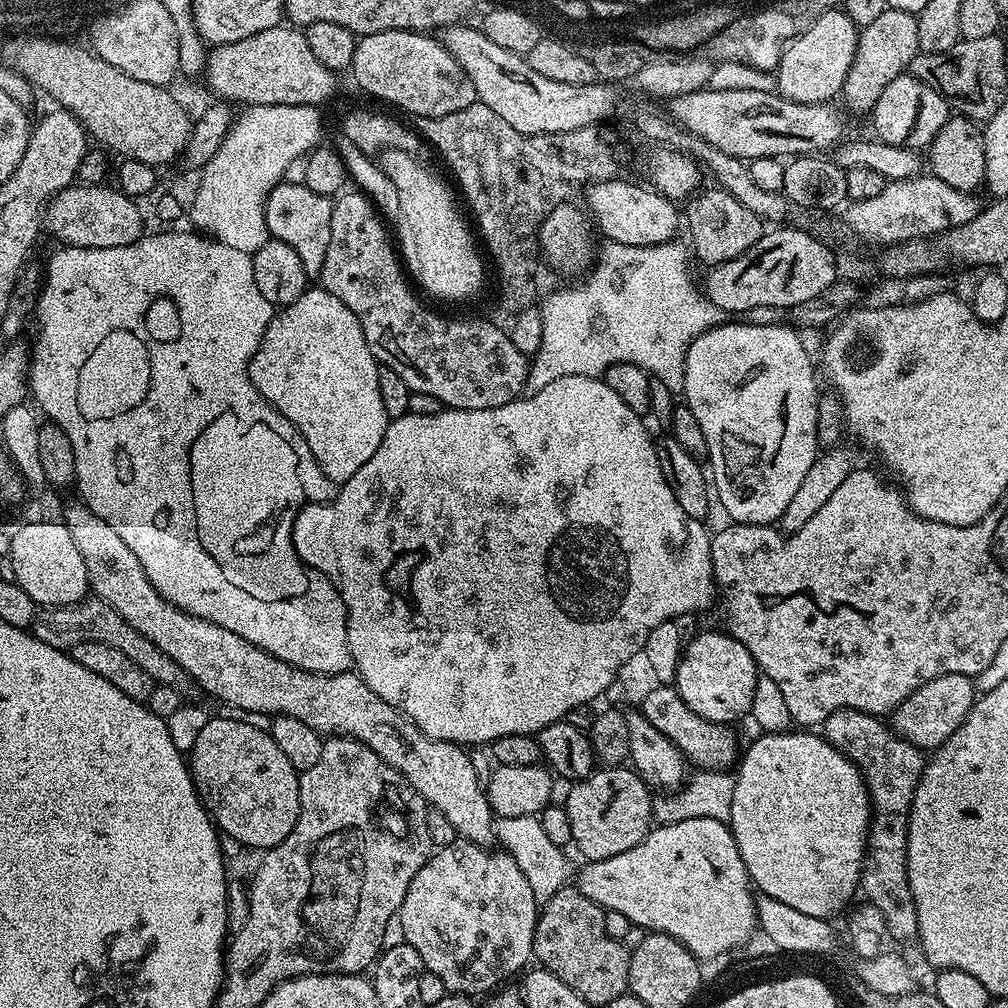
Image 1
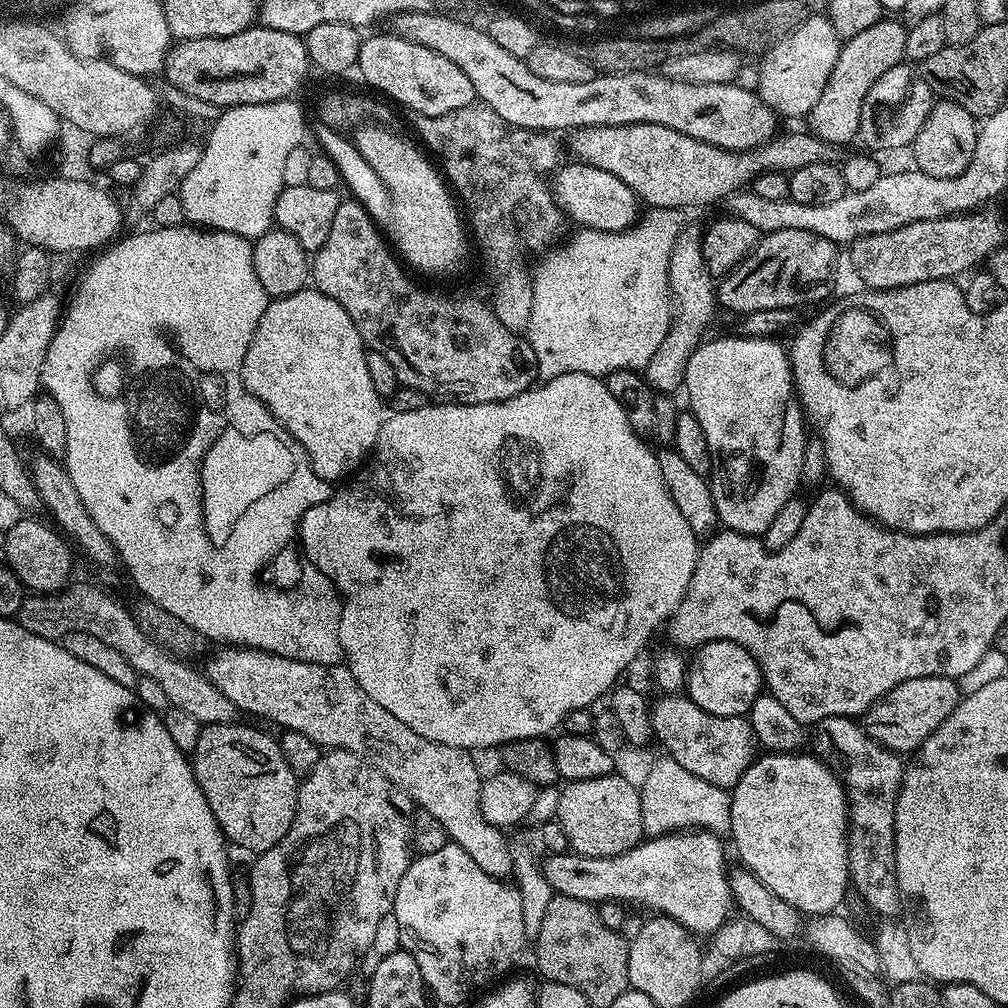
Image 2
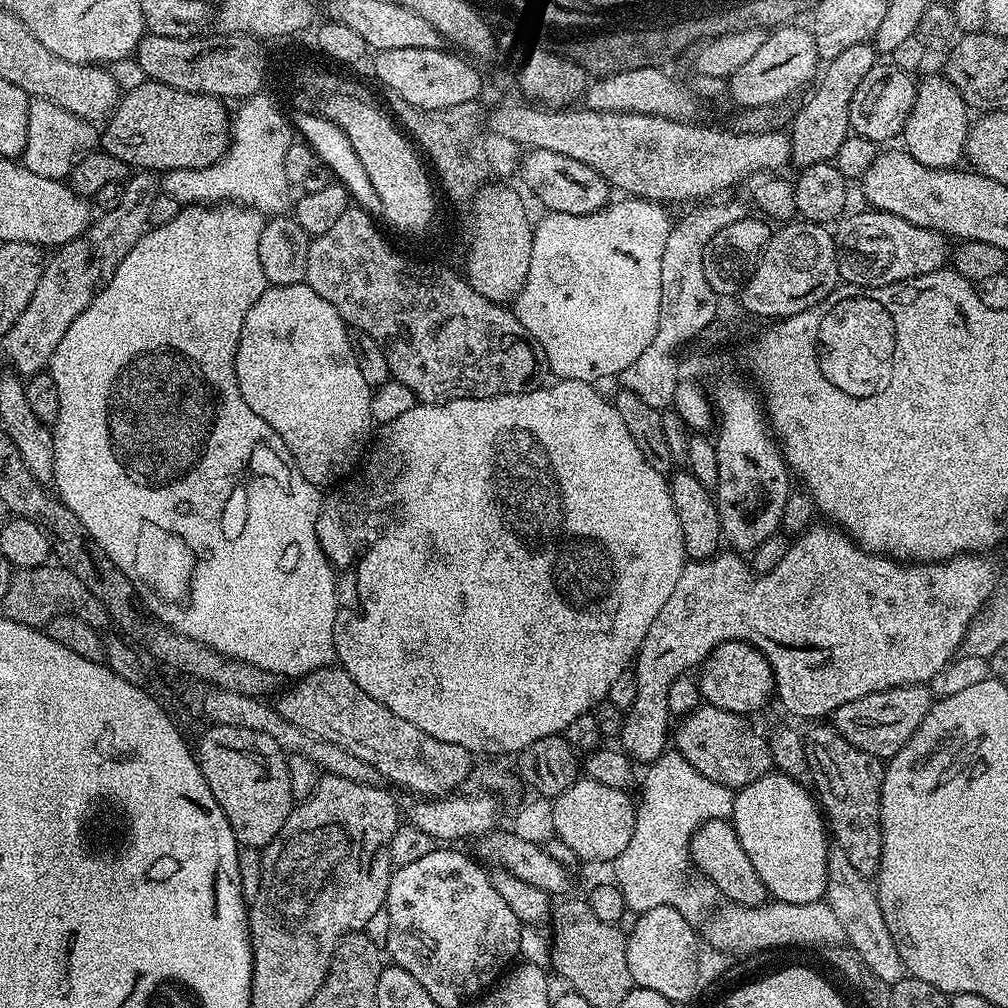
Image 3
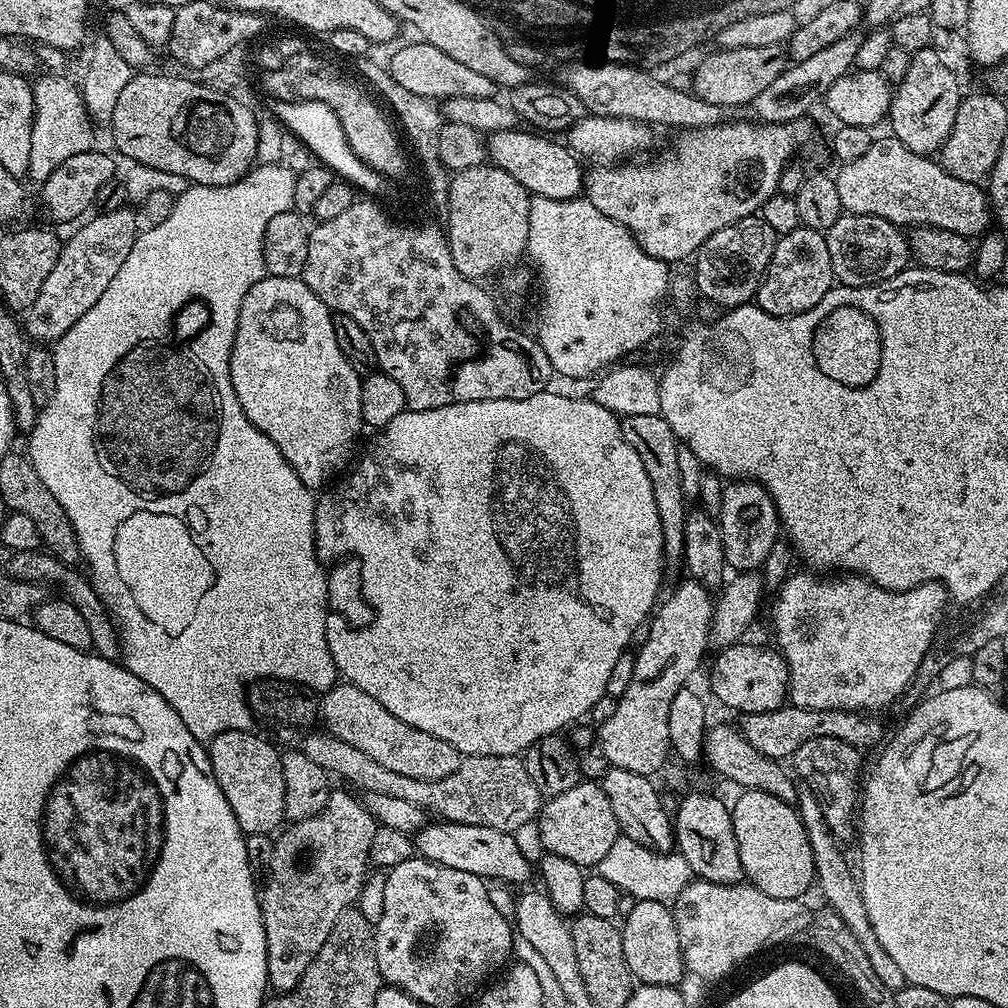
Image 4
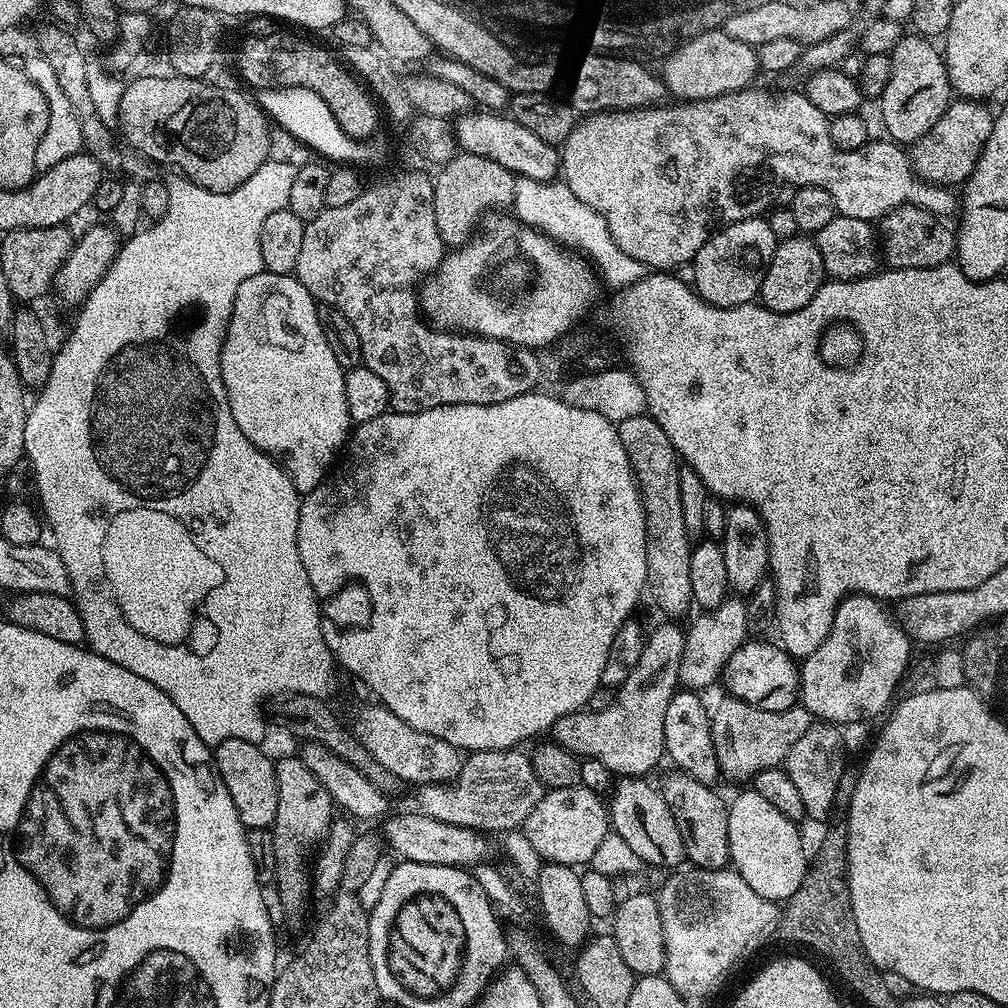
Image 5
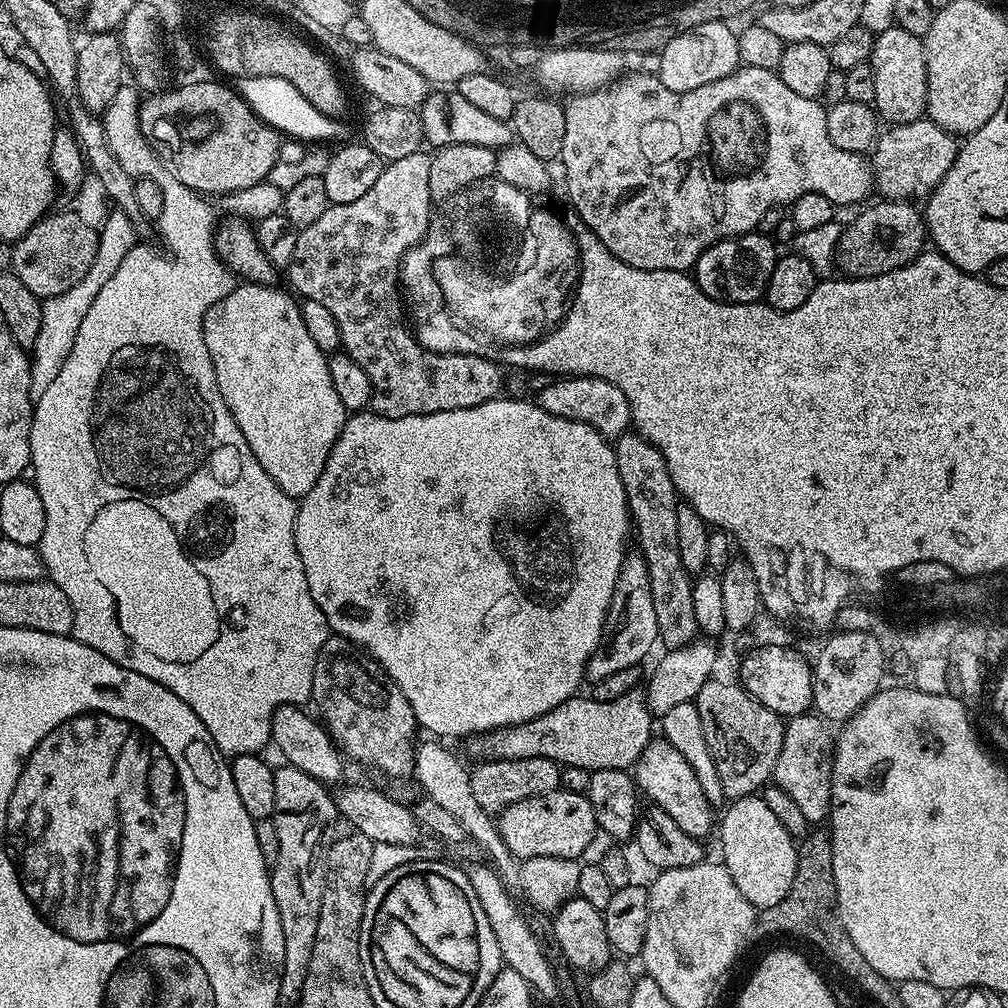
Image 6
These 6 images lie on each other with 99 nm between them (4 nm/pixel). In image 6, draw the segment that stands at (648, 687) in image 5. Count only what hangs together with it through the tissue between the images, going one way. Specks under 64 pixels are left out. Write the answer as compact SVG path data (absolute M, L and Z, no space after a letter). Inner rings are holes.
M639 691L627 692L622 698L614 698L614 702L598 702L584 694L577 694L571 700L562 702L558 706L554 706L554 710L546 710L546 714L542 714L538 718L534 718L530 722L522 722L521 724L512 724L509 728L495 728L493 732L486 732L479 736L473 736L467 741L468 752L472 756L477 756L477 761L485 760L521 760L522 758L550 758L561 766L578 766L586 768L589 772L594 773L598 770L610 770L611 768L631 769L636 763L636 759L642 754L642 750L646 750L646 746L654 739L654 717L648 711L648 701Z

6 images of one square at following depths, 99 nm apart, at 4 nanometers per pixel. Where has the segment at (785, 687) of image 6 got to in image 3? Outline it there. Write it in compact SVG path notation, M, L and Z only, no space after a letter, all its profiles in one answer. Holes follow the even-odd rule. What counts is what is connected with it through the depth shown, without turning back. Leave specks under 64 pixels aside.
M725 640L704 659L698 669L698 683L705 705L741 714L751 714L766 707L776 690L776 679L772 677L768 659L754 646L740 640Z

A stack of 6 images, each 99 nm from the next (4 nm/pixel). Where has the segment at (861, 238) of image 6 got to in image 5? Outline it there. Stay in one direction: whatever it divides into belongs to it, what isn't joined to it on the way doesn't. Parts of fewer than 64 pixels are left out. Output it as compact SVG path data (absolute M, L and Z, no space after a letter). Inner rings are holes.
M903 204L878 221L878 252L889 269L933 268L949 263L956 254L956 234L941 217L917 204Z

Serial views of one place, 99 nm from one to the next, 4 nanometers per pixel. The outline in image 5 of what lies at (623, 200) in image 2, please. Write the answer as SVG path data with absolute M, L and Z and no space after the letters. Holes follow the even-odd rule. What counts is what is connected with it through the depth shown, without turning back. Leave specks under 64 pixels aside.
M487 110L459 113L454 120L454 137L460 152L490 158L490 162L506 166L506 170L510 170L515 177L526 176L535 180L555 181L561 171L560 152L557 146L547 144L508 114Z

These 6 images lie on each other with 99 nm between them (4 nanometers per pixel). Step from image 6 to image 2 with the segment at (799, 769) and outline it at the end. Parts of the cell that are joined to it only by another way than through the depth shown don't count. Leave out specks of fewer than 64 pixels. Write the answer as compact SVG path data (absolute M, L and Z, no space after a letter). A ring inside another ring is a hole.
M831 716L818 721L810 732L810 748L816 759L821 760L840 781L844 798L848 802L848 879L851 887L854 892L856 888L857 894L877 912L877 917L895 917L899 908L901 911L902 901L896 885L894 806L904 777L905 761L897 753L874 742L850 716Z

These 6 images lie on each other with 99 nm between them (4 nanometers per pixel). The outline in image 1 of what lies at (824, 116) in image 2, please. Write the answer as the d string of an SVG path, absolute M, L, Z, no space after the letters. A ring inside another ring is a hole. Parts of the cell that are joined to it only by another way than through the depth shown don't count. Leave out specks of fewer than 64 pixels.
M897 8L884 9L881 17L870 22L857 35L854 62L851 63L840 95L847 108L858 114L871 113L879 95L894 78L903 75L911 67L913 60L919 55L919 49L916 16Z

